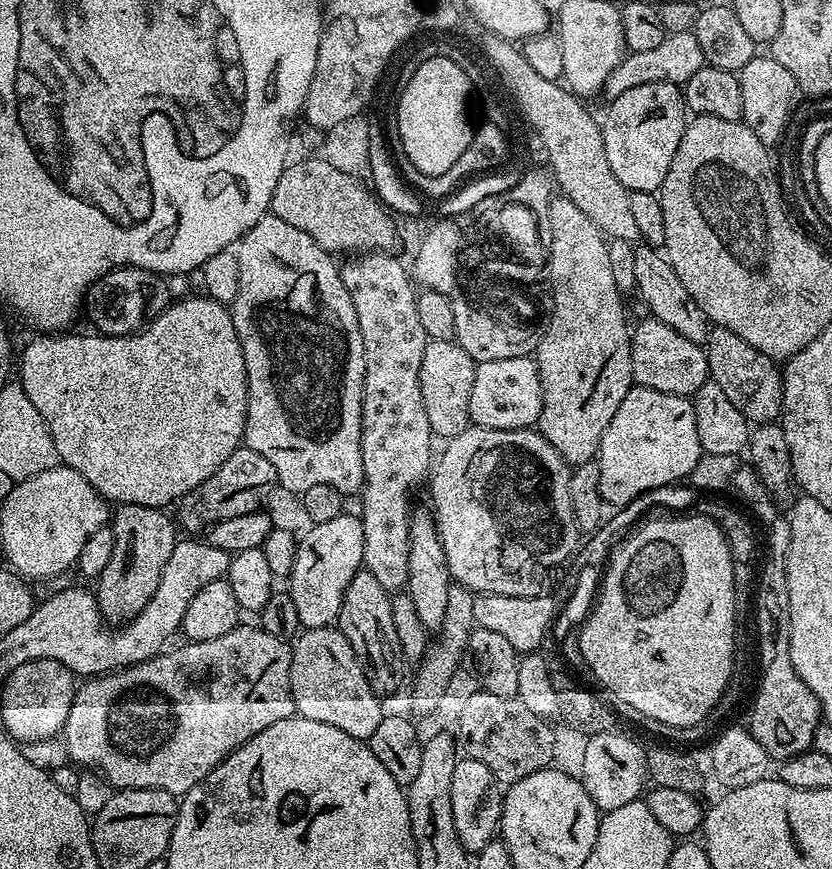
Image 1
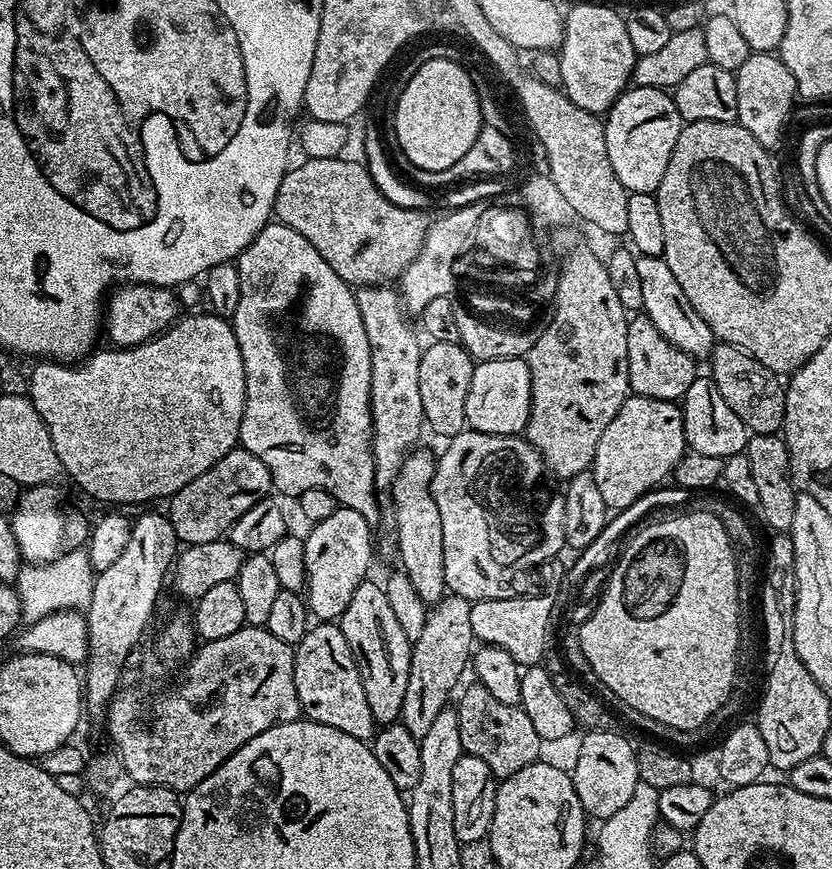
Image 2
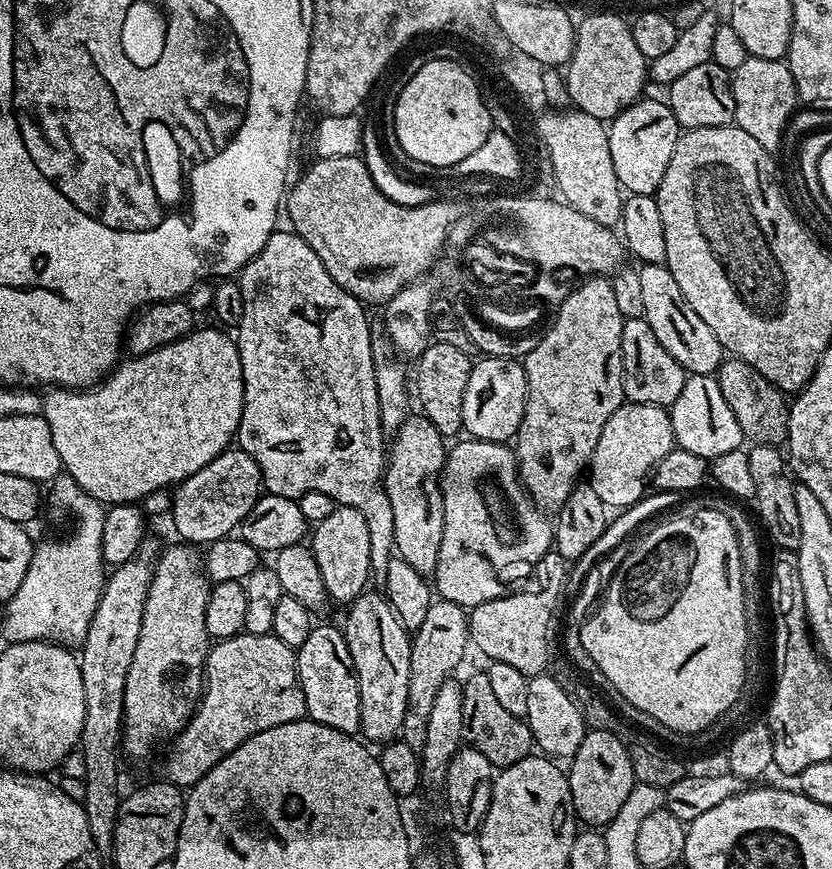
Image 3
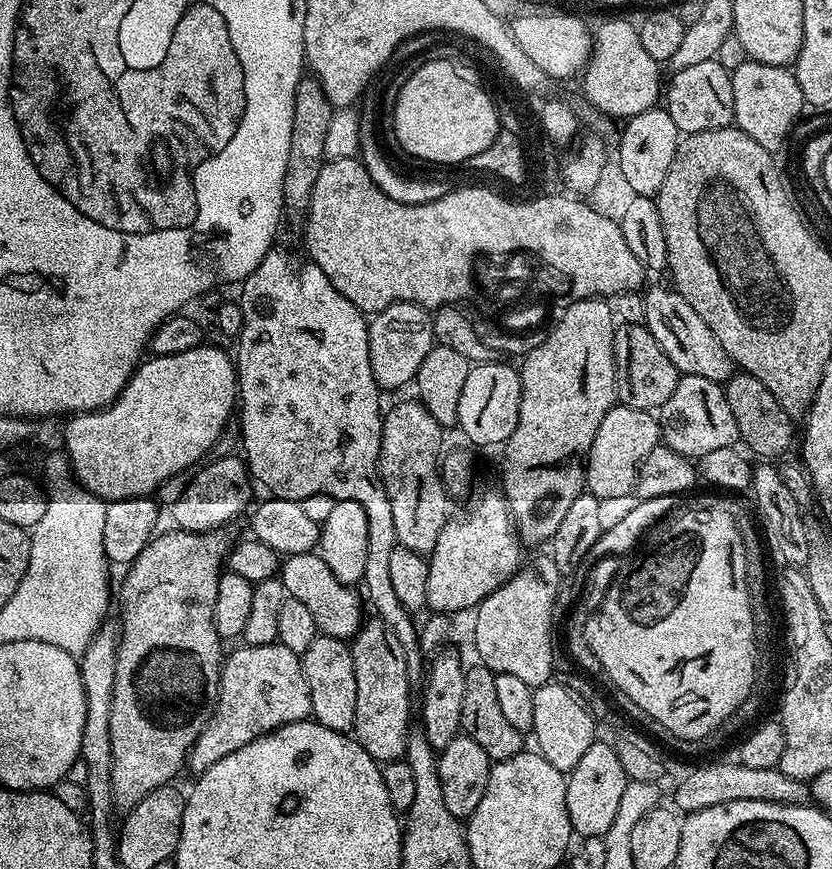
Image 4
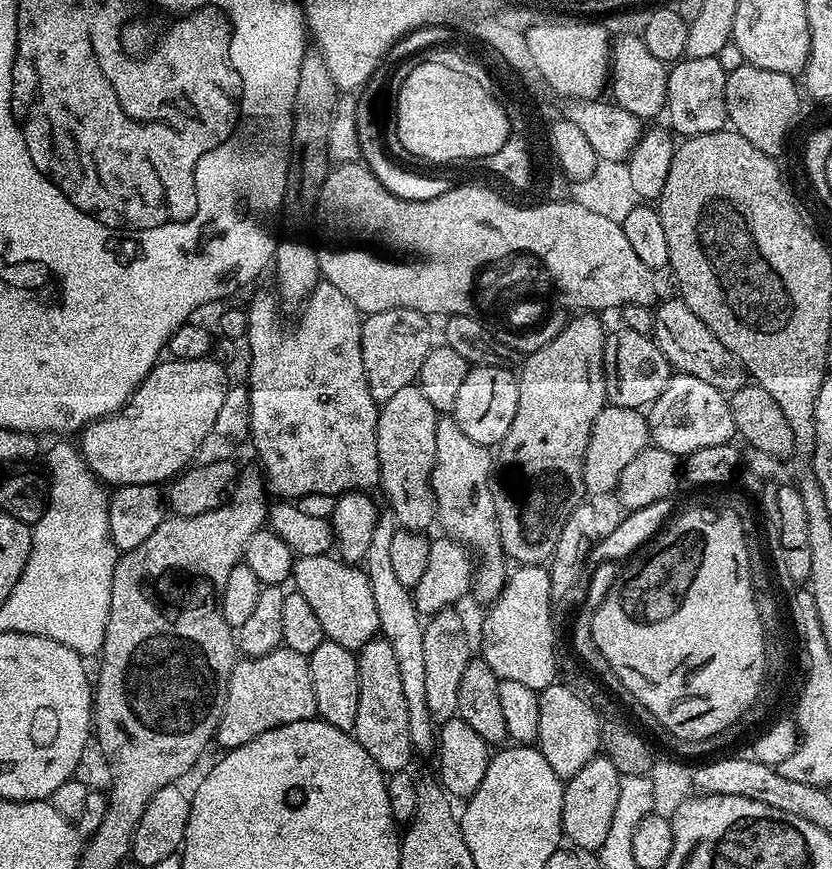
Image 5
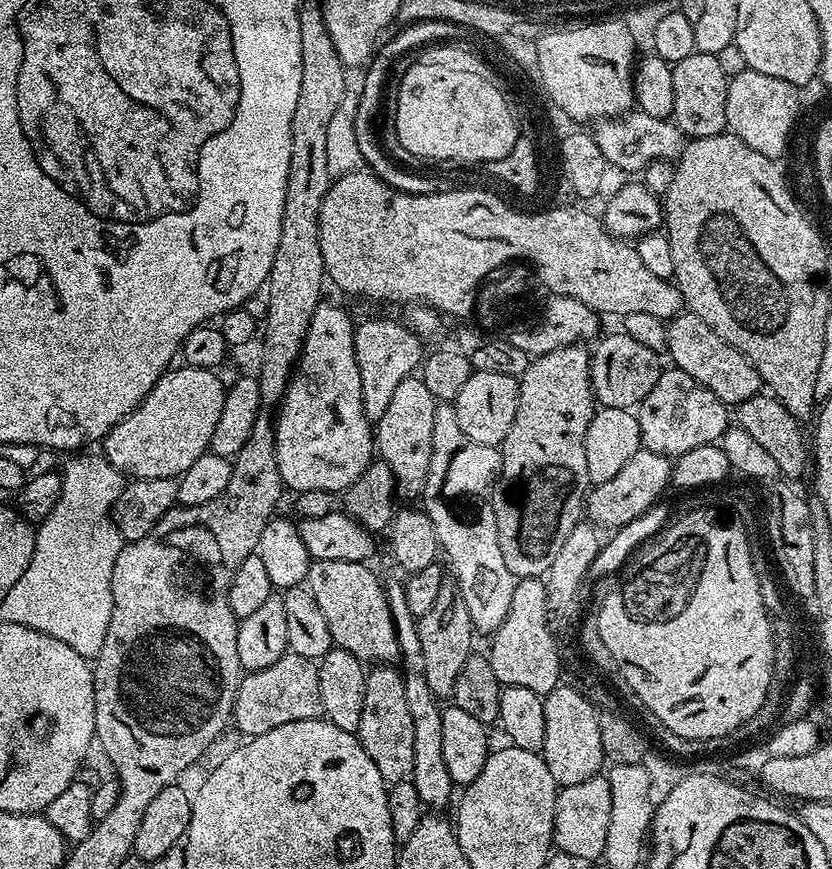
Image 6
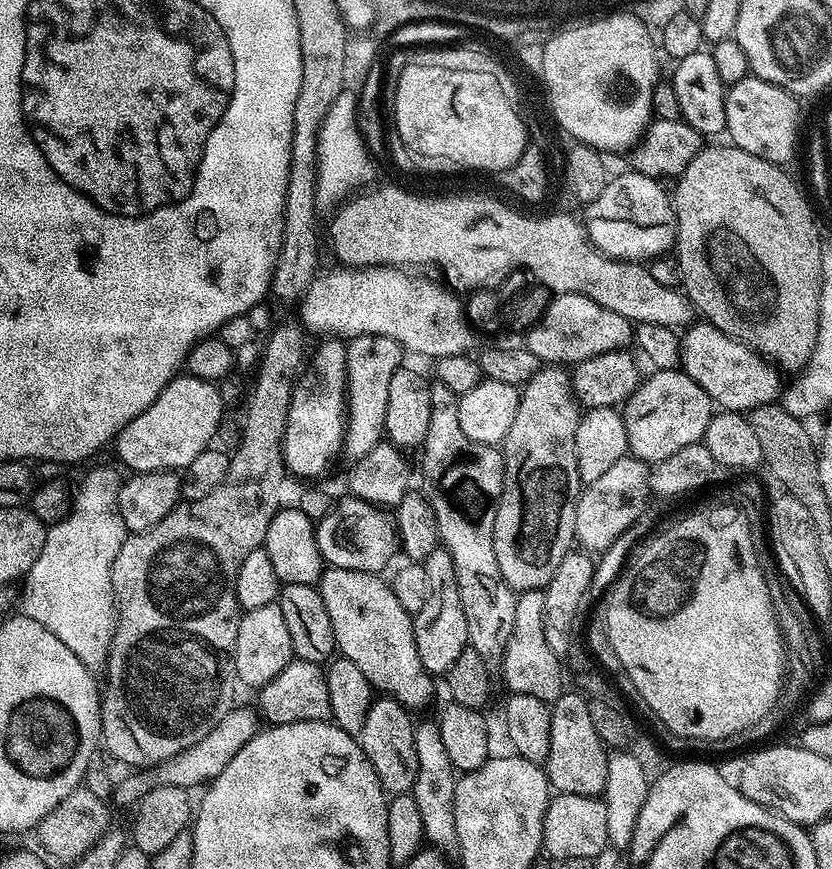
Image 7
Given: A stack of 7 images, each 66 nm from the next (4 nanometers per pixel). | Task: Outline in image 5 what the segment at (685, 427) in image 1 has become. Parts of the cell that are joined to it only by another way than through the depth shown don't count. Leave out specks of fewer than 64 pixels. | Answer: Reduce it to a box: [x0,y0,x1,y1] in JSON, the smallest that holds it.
[584,406,649,497]

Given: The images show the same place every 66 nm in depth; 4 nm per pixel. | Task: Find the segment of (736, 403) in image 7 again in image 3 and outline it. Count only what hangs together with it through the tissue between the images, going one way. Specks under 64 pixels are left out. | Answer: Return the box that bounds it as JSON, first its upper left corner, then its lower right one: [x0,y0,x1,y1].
[639,264,726,376]

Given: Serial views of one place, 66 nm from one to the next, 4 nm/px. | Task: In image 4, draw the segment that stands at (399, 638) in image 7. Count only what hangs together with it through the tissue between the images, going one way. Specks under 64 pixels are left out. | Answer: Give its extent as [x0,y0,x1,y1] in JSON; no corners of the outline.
[278,551,366,642]

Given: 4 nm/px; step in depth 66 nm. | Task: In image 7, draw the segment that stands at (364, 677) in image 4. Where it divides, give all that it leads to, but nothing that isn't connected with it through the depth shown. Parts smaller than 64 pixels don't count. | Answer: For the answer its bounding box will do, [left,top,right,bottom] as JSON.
[359,699,418,794]

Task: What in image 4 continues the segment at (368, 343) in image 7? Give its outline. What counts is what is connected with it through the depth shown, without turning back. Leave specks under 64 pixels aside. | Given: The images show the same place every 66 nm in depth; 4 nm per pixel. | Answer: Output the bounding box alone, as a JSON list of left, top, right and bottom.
[368,300,434,390]

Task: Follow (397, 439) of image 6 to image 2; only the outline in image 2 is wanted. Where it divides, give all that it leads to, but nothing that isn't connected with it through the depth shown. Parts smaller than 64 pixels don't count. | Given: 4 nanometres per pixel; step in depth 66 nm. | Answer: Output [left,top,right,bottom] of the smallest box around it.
[390,450,446,606]

